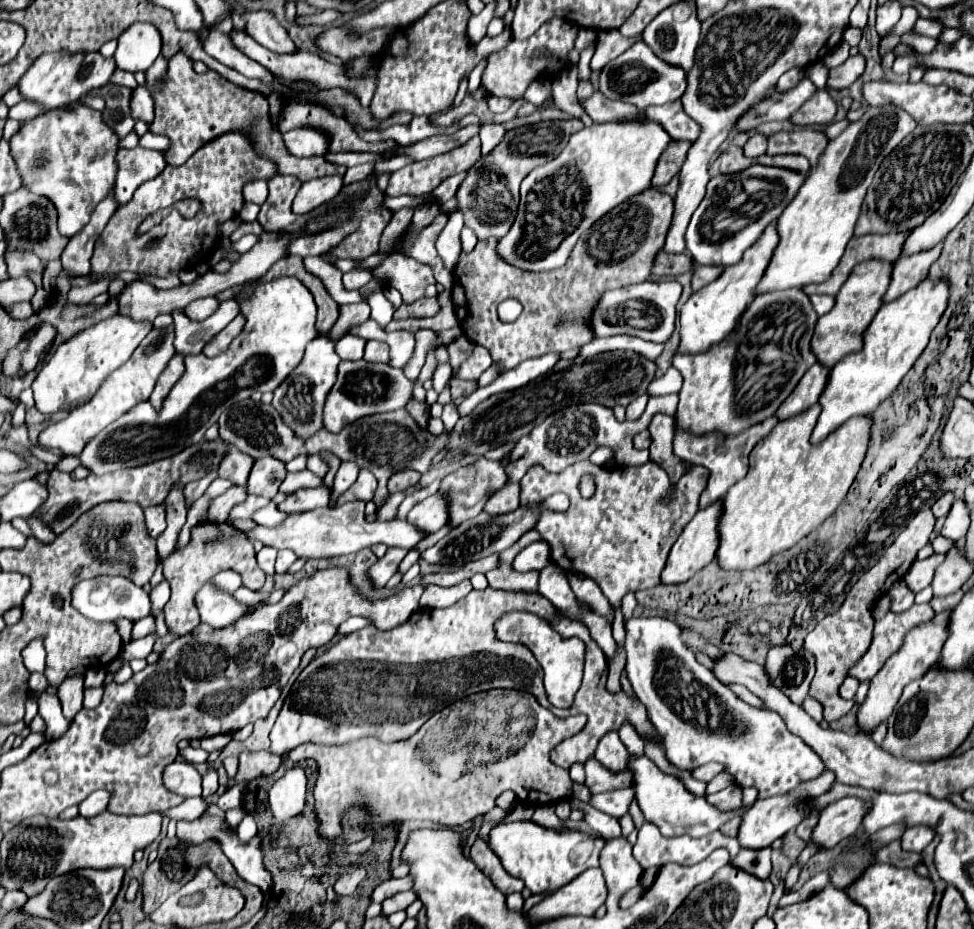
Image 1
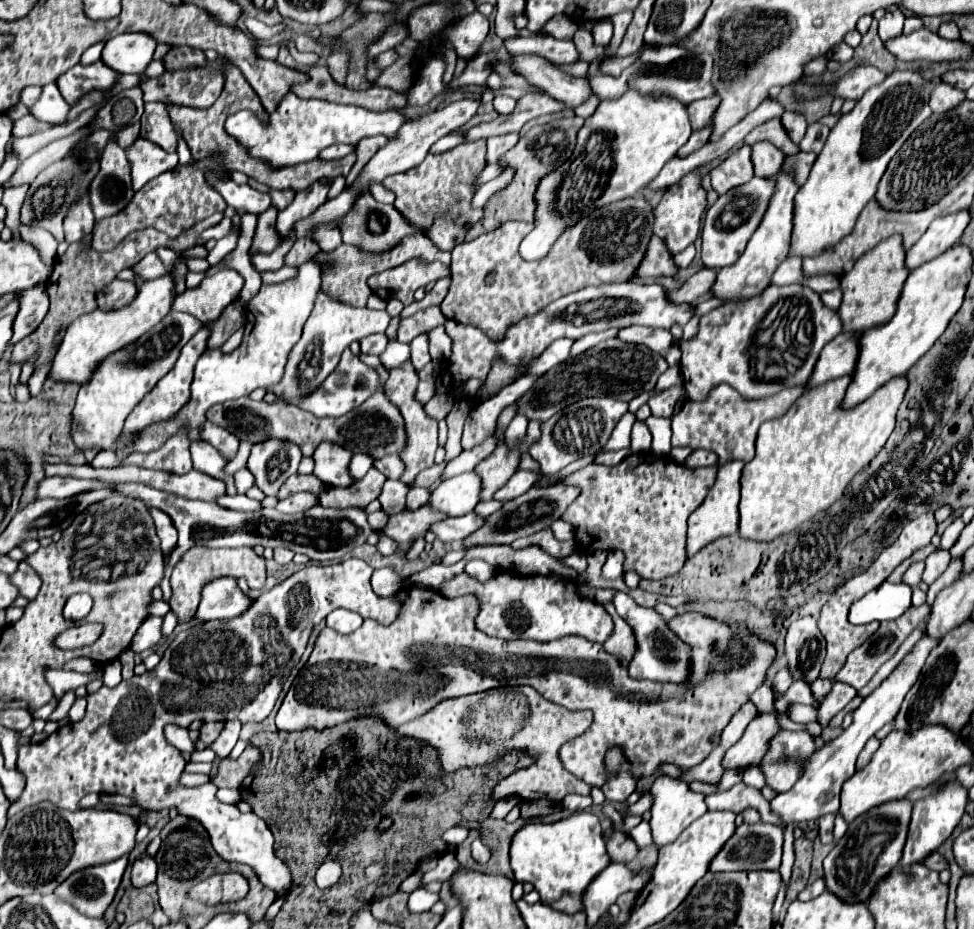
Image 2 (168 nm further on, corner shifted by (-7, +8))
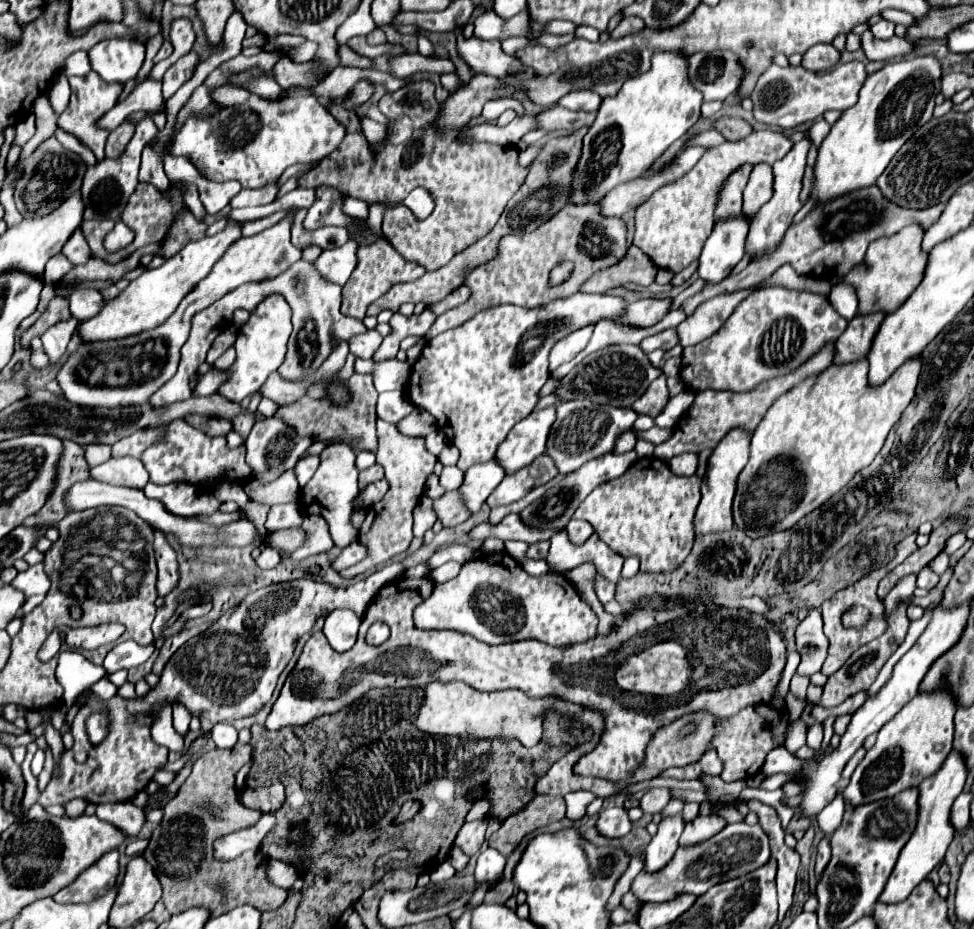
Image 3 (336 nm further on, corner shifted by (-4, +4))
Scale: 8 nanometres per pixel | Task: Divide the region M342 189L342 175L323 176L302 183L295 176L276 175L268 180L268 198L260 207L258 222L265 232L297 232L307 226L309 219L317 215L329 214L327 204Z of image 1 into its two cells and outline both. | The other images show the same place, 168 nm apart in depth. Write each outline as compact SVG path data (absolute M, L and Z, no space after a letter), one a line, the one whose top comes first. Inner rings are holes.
M276 175L268 180L268 198L260 207L258 222L265 232L297 232L307 226L309 219L329 214L327 205L313 210L310 214L298 216L293 213L292 204L302 182L290 175Z
M342 175L323 176L304 182L293 200L292 211L298 216L310 214L334 201L341 189Z

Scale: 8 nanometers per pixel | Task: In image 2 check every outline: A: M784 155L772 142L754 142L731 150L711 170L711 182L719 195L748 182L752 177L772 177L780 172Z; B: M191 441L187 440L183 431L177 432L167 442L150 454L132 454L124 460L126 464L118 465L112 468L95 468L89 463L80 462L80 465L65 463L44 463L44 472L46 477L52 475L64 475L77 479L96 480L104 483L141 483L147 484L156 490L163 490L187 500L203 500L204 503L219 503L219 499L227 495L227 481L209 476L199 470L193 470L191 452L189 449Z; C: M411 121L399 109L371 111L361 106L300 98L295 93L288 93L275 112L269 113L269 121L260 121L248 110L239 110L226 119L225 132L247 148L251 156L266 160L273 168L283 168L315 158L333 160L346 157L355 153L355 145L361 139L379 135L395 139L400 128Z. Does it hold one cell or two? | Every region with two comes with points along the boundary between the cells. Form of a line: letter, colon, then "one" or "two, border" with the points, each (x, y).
A: two, border (751, 145), (750, 158), (755, 174)
B: two, border (138, 466), (163, 469), (178, 474), (186, 473), (192, 469)
C: two, border (354, 145), (352, 143), (336, 142), (328, 145), (318, 157)

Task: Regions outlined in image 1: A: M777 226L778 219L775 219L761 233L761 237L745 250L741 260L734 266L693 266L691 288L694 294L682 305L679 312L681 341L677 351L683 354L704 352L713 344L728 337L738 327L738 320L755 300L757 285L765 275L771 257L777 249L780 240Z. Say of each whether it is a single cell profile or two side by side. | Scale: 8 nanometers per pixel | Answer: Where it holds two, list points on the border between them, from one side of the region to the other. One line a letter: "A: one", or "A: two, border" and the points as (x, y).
A: two, border (724, 267), (715, 279), (693, 292)

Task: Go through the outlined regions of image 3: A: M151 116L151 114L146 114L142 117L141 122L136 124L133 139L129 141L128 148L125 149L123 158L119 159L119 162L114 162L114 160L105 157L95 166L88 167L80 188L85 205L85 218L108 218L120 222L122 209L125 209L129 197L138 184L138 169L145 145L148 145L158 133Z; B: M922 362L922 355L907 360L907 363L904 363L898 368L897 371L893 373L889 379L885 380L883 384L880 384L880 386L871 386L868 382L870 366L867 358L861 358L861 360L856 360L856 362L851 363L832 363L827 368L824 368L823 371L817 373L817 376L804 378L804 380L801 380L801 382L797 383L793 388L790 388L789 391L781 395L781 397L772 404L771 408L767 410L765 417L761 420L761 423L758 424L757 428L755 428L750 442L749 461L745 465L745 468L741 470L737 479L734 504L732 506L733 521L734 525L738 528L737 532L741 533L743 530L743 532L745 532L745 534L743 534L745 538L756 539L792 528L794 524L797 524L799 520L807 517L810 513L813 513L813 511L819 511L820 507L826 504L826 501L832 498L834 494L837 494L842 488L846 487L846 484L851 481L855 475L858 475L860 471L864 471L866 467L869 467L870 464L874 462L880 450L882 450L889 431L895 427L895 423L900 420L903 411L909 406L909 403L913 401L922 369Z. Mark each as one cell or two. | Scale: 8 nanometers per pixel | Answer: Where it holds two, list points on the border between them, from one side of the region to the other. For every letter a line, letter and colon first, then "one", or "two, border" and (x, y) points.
A: one
B: one

